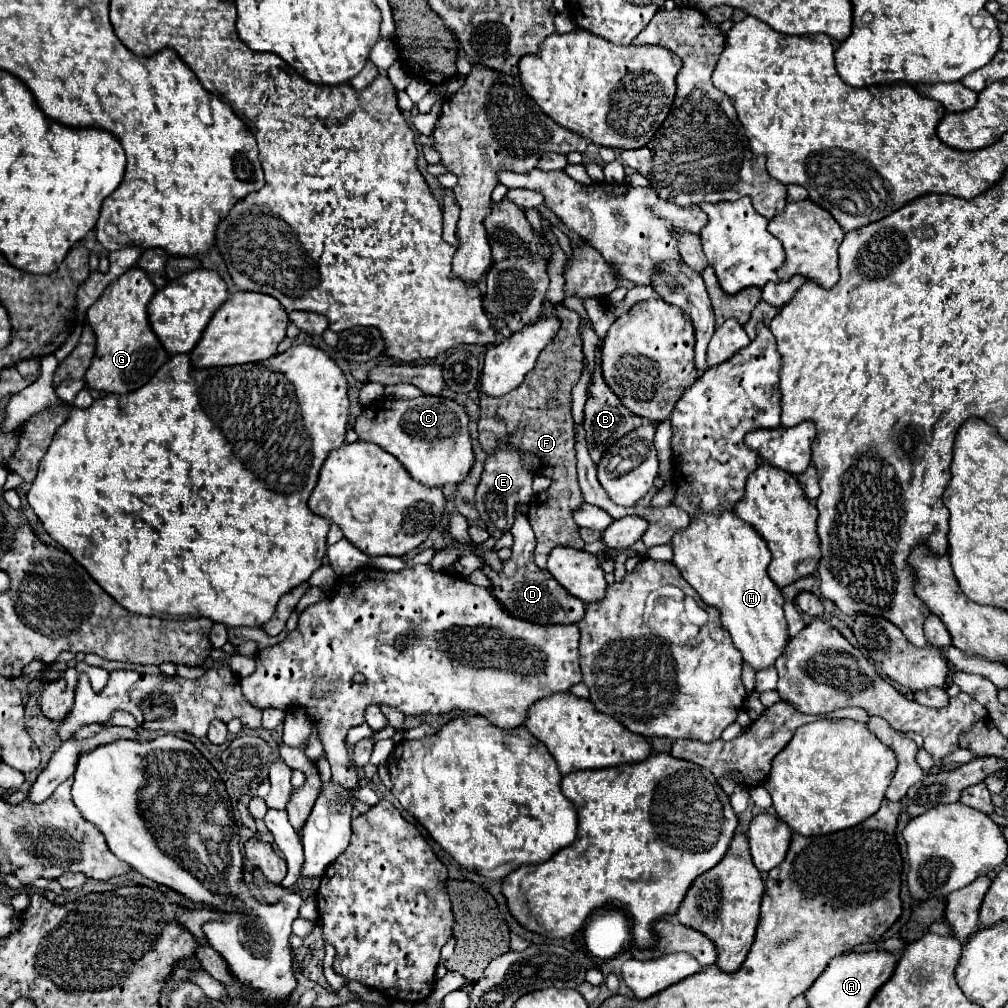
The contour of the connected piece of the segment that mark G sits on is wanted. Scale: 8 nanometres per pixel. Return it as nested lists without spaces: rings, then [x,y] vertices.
[[[131,268],[125,272],[125,276],[109,284],[101,298],[89,308],[87,324],[93,328],[97,340],[93,362],[85,372],[85,382],[89,388],[109,394],[129,394],[147,384],[161,364],[165,364],[167,352],[149,328],[147,318],[147,304],[151,302],[153,294],[155,286],[145,272]]]

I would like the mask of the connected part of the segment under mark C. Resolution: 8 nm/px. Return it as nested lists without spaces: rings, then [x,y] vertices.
[[[421,396],[415,400],[405,398],[379,398],[365,406],[353,422],[359,440],[373,442],[385,452],[393,454],[413,476],[425,486],[459,484],[473,466],[473,448],[467,430],[469,418],[465,408],[455,400],[441,396]]]

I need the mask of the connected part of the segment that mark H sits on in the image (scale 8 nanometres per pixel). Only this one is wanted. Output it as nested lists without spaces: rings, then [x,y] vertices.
[[[725,510],[721,514],[697,512],[691,516],[685,530],[673,534],[671,546],[673,564],[679,568],[681,576],[695,588],[703,604],[721,610],[721,624],[731,634],[733,644],[741,650],[743,660],[755,670],[773,666],[789,642],[789,636],[781,588],[767,576],[771,552],[765,540],[751,524],[737,518],[731,510]]]

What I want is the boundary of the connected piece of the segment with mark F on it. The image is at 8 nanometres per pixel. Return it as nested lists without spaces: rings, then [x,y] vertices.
[[[563,304],[555,306],[555,316],[561,328],[553,340],[541,350],[535,368],[525,376],[523,384],[505,396],[493,398],[481,394],[481,418],[479,418],[479,442],[489,454],[497,448],[497,442],[509,442],[523,452],[523,462],[535,474],[547,474],[553,478],[549,490],[535,494],[529,502],[527,518],[537,538],[535,564],[545,570],[549,552],[557,546],[569,546],[583,550],[585,542],[579,536],[577,524],[571,520],[571,512],[581,506],[581,490],[575,470],[575,438],[571,418],[571,390],[583,370],[583,344],[579,336],[579,314]]]

